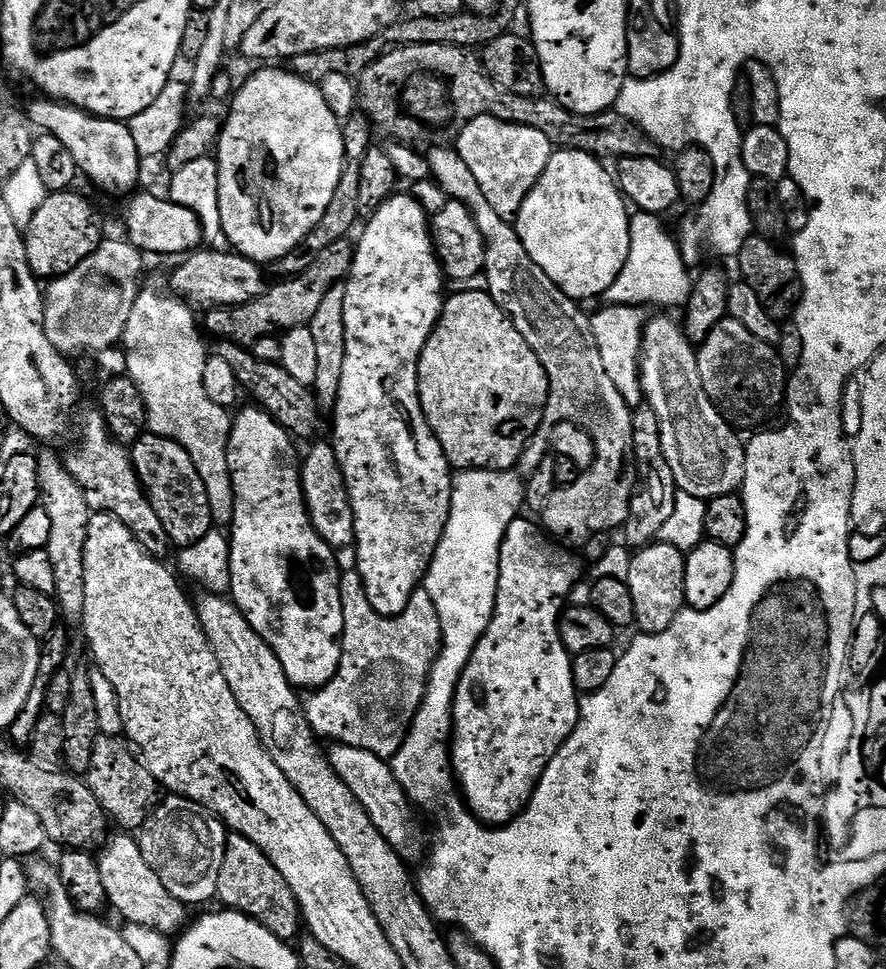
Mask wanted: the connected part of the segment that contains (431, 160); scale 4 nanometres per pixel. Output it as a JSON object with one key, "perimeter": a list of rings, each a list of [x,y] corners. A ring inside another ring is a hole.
{"perimeter":[[[451,147],[433,148],[426,159],[431,179],[440,183],[445,197],[462,202],[472,211],[486,246],[483,274],[489,279],[487,293],[511,318],[546,370],[548,400],[543,425],[548,428],[563,424],[584,428],[592,437],[592,467],[581,471],[573,484],[553,490],[542,513],[544,531],[551,539],[573,546],[586,543],[595,532],[623,529],[631,510],[632,483],[635,485],[638,480],[632,447],[633,409],[629,408],[622,394],[618,394],[618,386],[610,382],[610,374],[606,374],[606,366],[602,366],[602,354],[598,354],[589,313],[584,313],[577,301],[562,294],[562,290],[542,274],[542,266],[526,254],[526,246],[522,246],[522,238],[515,227],[503,220],[490,202],[486,202],[482,186],[478,186],[474,174],[470,174],[470,166],[462,162],[457,152]]]}

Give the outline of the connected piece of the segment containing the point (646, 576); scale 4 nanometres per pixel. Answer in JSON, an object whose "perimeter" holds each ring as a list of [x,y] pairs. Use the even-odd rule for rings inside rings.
{"perimeter":[[[652,542],[631,557],[627,586],[630,590],[630,598],[634,598],[634,614],[636,615],[635,627],[641,633],[653,636],[662,630],[666,630],[678,618],[678,614],[684,611],[686,601],[684,598],[684,579],[686,578],[686,556],[674,546]]]}

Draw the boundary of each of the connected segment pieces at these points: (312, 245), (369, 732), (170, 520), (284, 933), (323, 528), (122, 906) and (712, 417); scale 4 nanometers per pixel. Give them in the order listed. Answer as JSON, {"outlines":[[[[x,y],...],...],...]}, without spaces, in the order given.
{"outlines":[[[[357,114],[351,116],[343,125],[343,129],[344,169],[342,178],[338,182],[338,190],[334,190],[334,198],[330,201],[330,206],[326,206],[326,214],[322,214],[318,226],[314,226],[314,230],[310,230],[310,234],[306,234],[304,241],[289,256],[283,256],[281,260],[275,261],[274,268],[278,274],[277,277],[291,278],[302,274],[302,270],[307,270],[309,266],[314,266],[314,258],[318,258],[318,254],[322,254],[322,250],[334,246],[334,242],[349,239],[348,231],[355,226],[356,219],[361,219],[362,214],[358,210],[358,182],[362,172],[362,158],[366,158],[368,151],[374,147],[374,140],[372,140],[374,125],[366,115]]],[[[355,570],[345,571],[341,575],[340,597],[344,615],[344,634],[340,637],[340,665],[331,682],[315,693],[316,700],[303,701],[304,713],[308,725],[317,737],[358,750],[370,750],[370,754],[391,761],[404,745],[408,727],[411,726],[428,689],[428,676],[440,655],[442,626],[438,610],[428,591],[421,586],[412,595],[406,610],[400,616],[380,616],[370,606],[364,583],[360,581],[360,573]]],[[[145,434],[131,445],[130,455],[140,479],[140,485],[144,487],[144,493],[148,495],[150,506],[154,506],[154,514],[158,514],[162,526],[166,526],[166,534],[170,534],[173,545],[177,549],[182,549],[206,538],[206,534],[213,531],[214,528],[210,498],[206,494],[206,482],[202,482],[202,474],[198,474],[190,454],[186,454],[183,446],[165,436]]],[[[232,834],[227,837],[222,870],[218,874],[215,899],[221,900],[224,903],[221,905],[225,909],[241,912],[251,920],[257,920],[262,926],[266,926],[266,930],[270,930],[270,934],[274,934],[280,940],[292,942],[301,935],[300,907],[290,886],[286,886],[286,878],[282,878],[282,874],[278,874],[276,867],[270,862],[270,858],[266,858],[258,850],[258,846],[254,846],[245,836]]],[[[316,442],[302,460],[300,481],[304,491],[304,501],[308,507],[308,517],[314,530],[333,550],[351,549],[356,543],[354,530],[354,514],[350,506],[350,494],[346,490],[346,482],[342,474],[342,466],[336,457],[335,447],[331,443]]],[[[120,834],[103,845],[104,853],[99,853],[98,863],[102,874],[102,886],[106,886],[108,904],[120,911],[124,920],[137,924],[140,928],[153,928],[153,933],[171,937],[172,932],[179,933],[189,923],[189,909],[178,898],[174,898],[162,886],[158,874],[142,858],[142,850],[131,835]]],[[[666,317],[649,319],[644,326],[644,346],[640,357],[640,389],[644,391],[646,404],[653,408],[661,432],[662,450],[665,460],[673,471],[676,487],[686,494],[694,494],[705,502],[719,496],[739,493],[744,486],[746,474],[745,445],[735,436],[733,425],[721,416],[720,409],[713,404],[702,386],[696,361],[697,349],[682,331],[681,325]]]]}

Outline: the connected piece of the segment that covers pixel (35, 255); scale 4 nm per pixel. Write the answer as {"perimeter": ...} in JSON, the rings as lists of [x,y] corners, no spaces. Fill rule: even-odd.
{"perimeter":[[[76,190],[49,192],[48,197],[38,206],[30,226],[23,229],[26,246],[26,262],[30,270],[41,281],[51,282],[55,278],[70,274],[80,262],[85,262],[98,250],[106,233],[100,225],[100,216],[96,208]]]}

